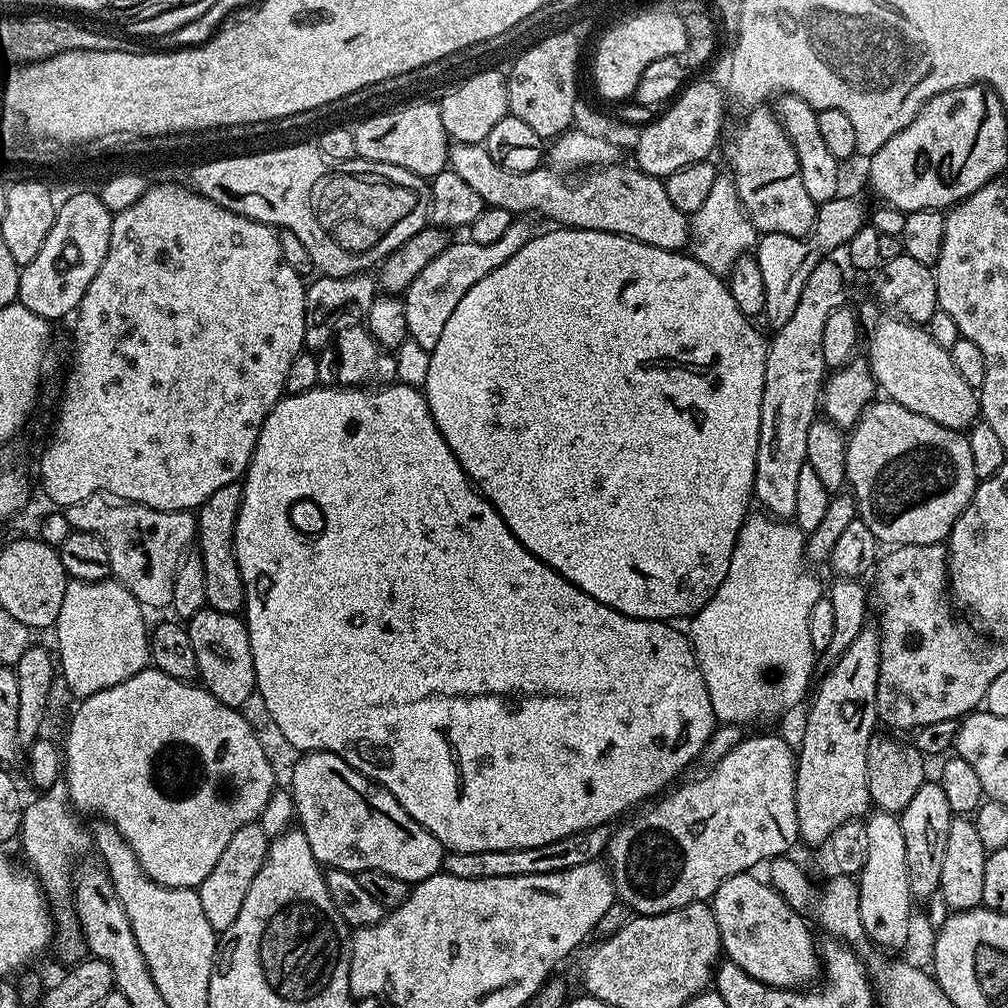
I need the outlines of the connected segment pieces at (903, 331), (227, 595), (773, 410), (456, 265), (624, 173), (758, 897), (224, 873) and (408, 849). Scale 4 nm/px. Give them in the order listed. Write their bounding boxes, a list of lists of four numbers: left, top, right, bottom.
[[866,316,980,432],[195,483,244,613],[754,258,845,518],[402,219,534,352],[448,143,689,252],[710,872,822,990],[198,822,270,933],[290,752,446,886]]

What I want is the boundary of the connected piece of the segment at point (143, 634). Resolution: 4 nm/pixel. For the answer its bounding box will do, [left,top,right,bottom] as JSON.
[54,578,150,699]

